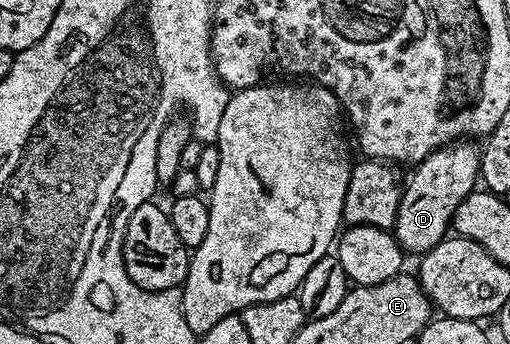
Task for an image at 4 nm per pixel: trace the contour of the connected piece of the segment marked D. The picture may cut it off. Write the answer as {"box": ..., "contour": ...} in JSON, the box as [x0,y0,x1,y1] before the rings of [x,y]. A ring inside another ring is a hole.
{"box":[394,139,481,255],"contour":[[[468,139],[443,145],[411,170],[412,178],[406,181],[400,194],[394,226],[394,236],[405,254],[422,255],[449,236],[453,215],[478,185],[481,150],[472,145],[475,144]]]}

